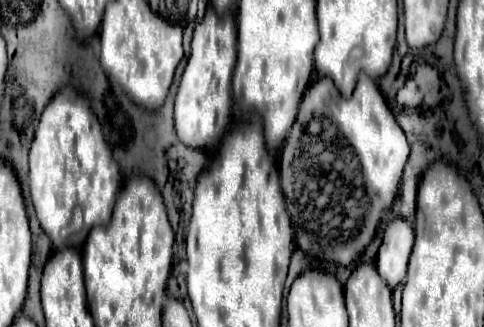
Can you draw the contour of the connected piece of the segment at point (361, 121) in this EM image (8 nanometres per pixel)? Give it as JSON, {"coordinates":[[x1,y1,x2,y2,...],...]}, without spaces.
{"coordinates":[[366,72,360,74,356,90,348,100,344,100,342,96,332,96,332,100,328,100,328,108,332,108,332,116,336,116,336,124,340,124,344,140,348,140,356,156,360,156,360,168,364,168,364,188,368,188,368,216,364,216,364,224,360,224,360,236,356,236,356,240,348,240,348,244,332,244,332,248,324,248,324,256,328,256,328,260,348,266,358,260,358,256,372,242,384,210,392,208,394,200,398,198,410,146,402,128,394,120,384,96,380,94,376,82,368,78]]}

